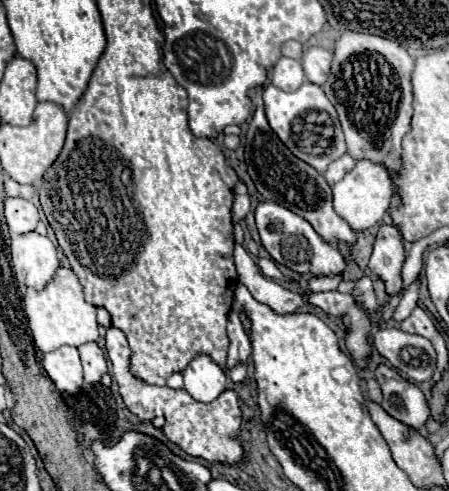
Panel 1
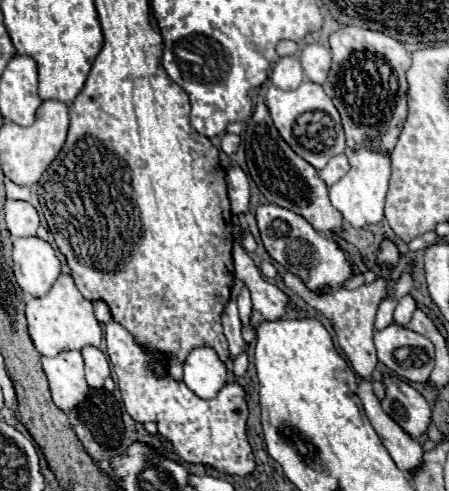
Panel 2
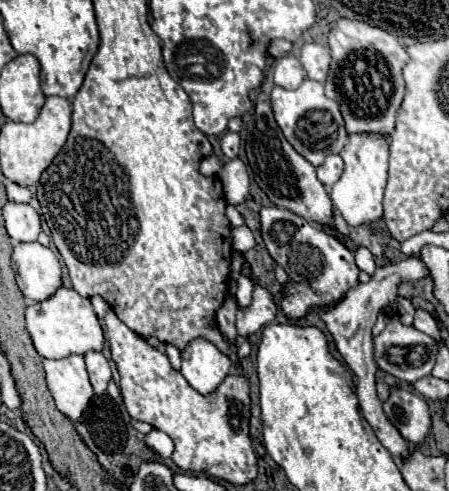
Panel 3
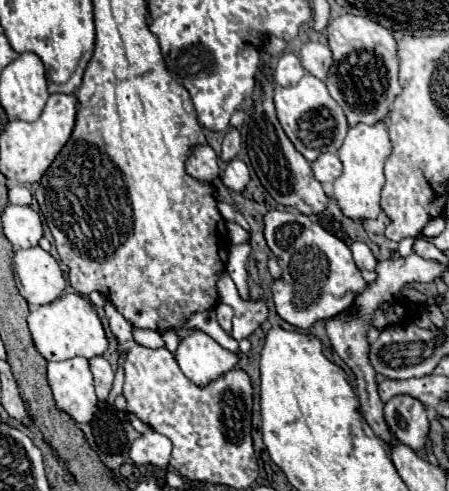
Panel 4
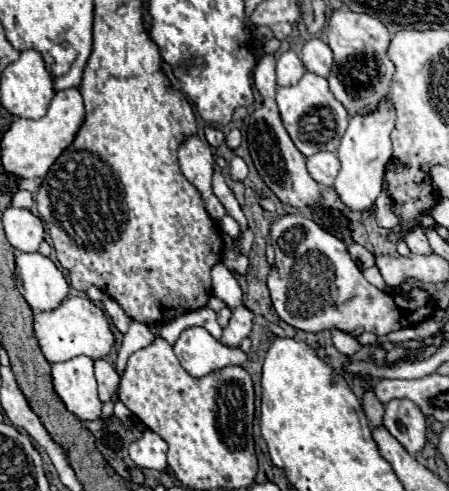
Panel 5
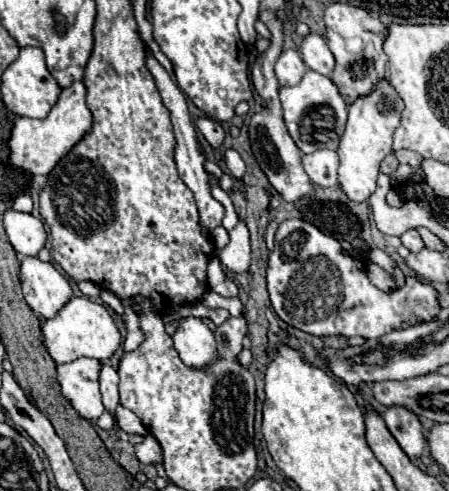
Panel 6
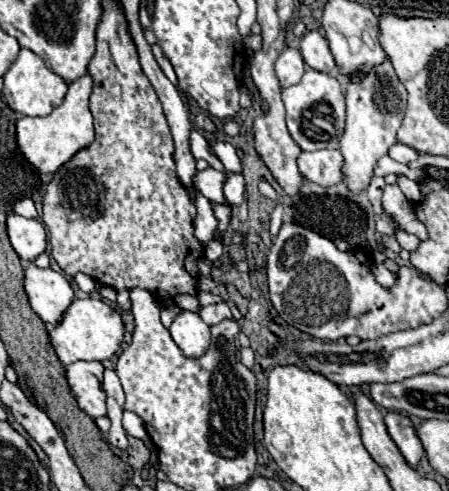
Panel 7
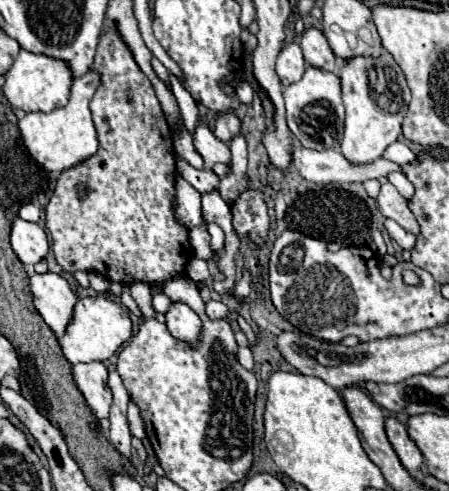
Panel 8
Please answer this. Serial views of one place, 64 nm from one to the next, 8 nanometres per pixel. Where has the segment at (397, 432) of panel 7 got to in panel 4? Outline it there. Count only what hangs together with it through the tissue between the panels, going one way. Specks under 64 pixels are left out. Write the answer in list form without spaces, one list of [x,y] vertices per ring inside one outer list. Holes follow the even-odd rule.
[[[394,396],[384,404],[384,418],[392,436],[412,450],[420,450],[428,438],[426,408],[412,396]]]

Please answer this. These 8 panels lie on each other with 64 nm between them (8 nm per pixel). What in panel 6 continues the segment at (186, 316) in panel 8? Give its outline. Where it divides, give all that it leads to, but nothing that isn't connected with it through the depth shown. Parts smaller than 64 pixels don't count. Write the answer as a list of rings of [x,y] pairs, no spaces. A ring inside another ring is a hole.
[[[194,316],[182,318],[180,326],[172,334],[174,348],[180,354],[182,362],[194,368],[204,368],[212,356],[216,356],[216,340],[212,330]]]

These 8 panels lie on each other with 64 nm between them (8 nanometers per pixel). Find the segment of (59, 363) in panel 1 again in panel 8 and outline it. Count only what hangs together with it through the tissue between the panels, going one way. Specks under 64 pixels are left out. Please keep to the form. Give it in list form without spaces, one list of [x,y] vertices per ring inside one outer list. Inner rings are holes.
[[[102,362],[74,364],[72,366],[76,386],[82,390],[86,404],[98,418],[108,418],[112,406],[112,390],[108,388],[108,368]]]

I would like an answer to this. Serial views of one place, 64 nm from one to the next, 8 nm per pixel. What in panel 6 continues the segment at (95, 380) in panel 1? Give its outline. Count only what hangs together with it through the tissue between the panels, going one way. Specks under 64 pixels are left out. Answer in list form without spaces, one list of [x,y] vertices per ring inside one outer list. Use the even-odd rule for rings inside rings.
[[[102,364],[102,370],[100,370],[100,392],[102,392],[102,402],[106,410],[116,418],[116,406],[120,404],[118,372],[108,364]]]

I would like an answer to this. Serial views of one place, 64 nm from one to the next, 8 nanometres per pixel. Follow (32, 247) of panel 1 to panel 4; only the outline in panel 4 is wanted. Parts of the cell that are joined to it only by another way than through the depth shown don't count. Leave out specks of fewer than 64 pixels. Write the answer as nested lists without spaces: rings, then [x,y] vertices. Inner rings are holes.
[[[40,246],[16,250],[14,270],[20,296],[30,306],[44,306],[64,294],[66,280],[58,262]]]

